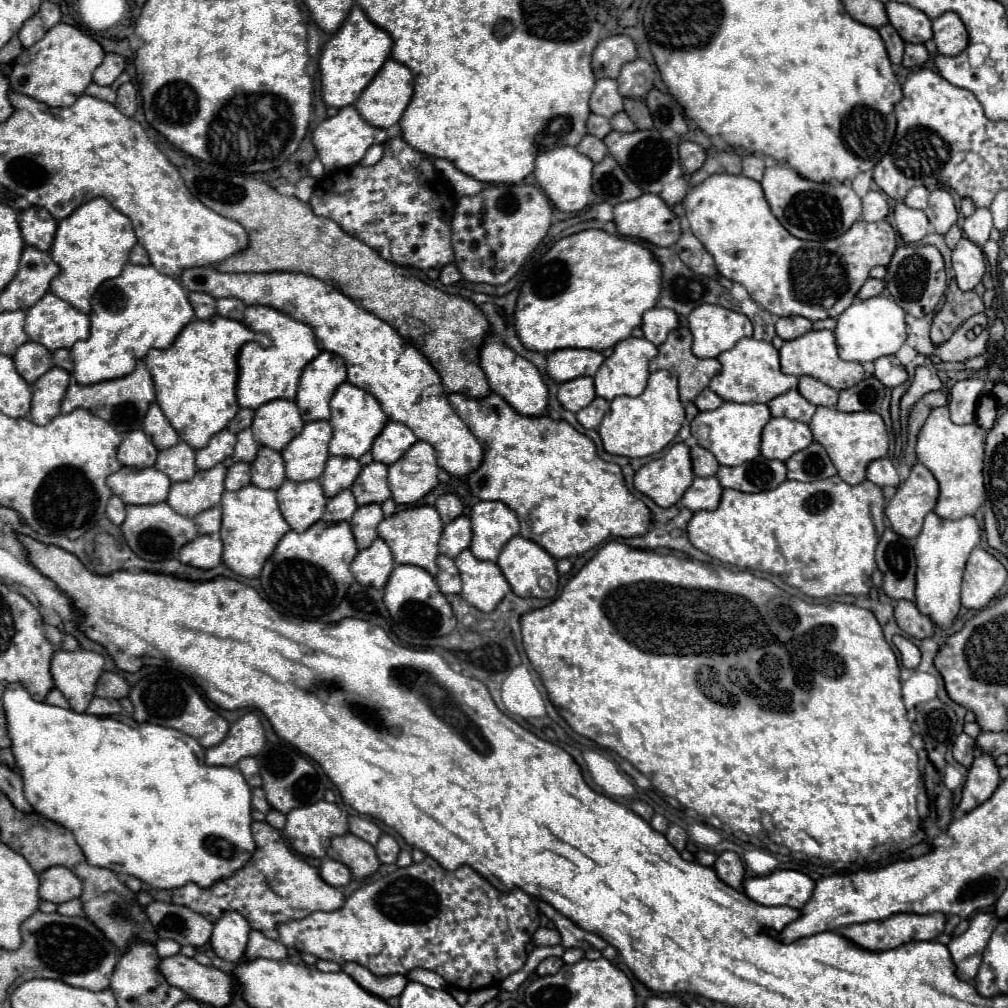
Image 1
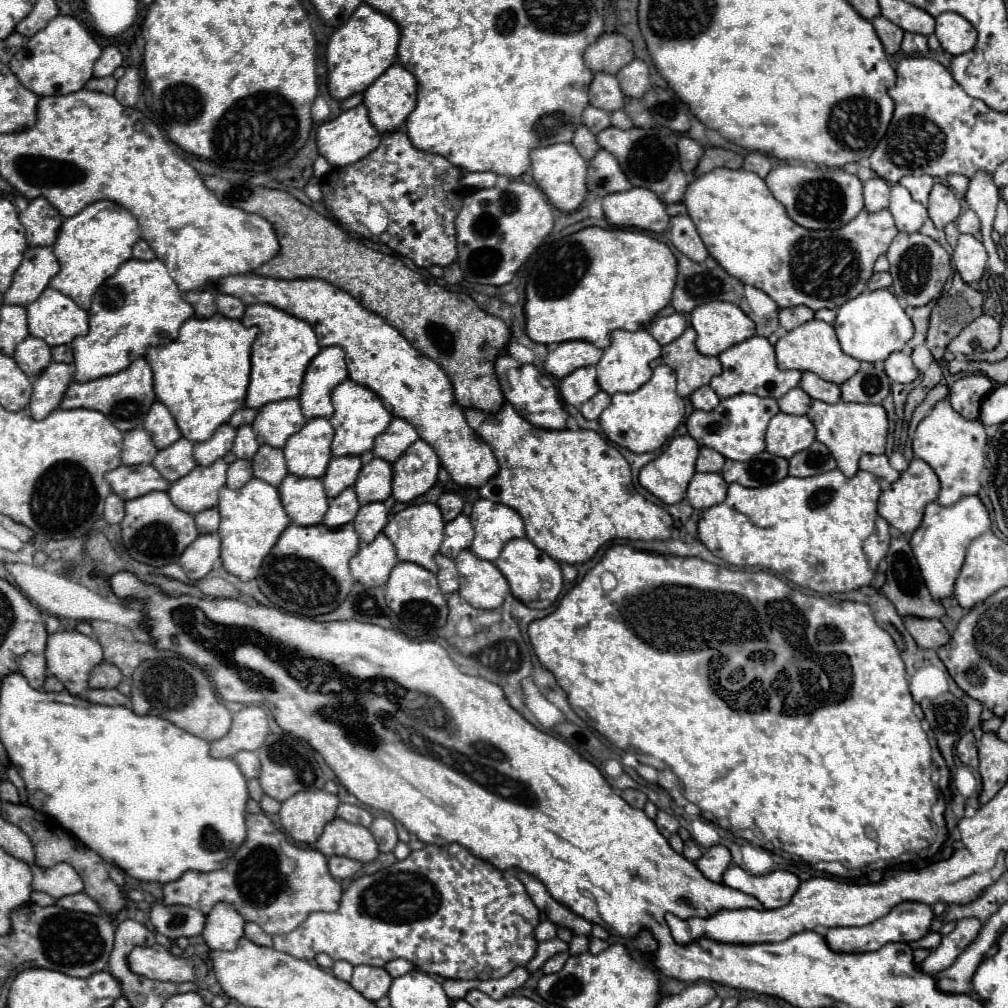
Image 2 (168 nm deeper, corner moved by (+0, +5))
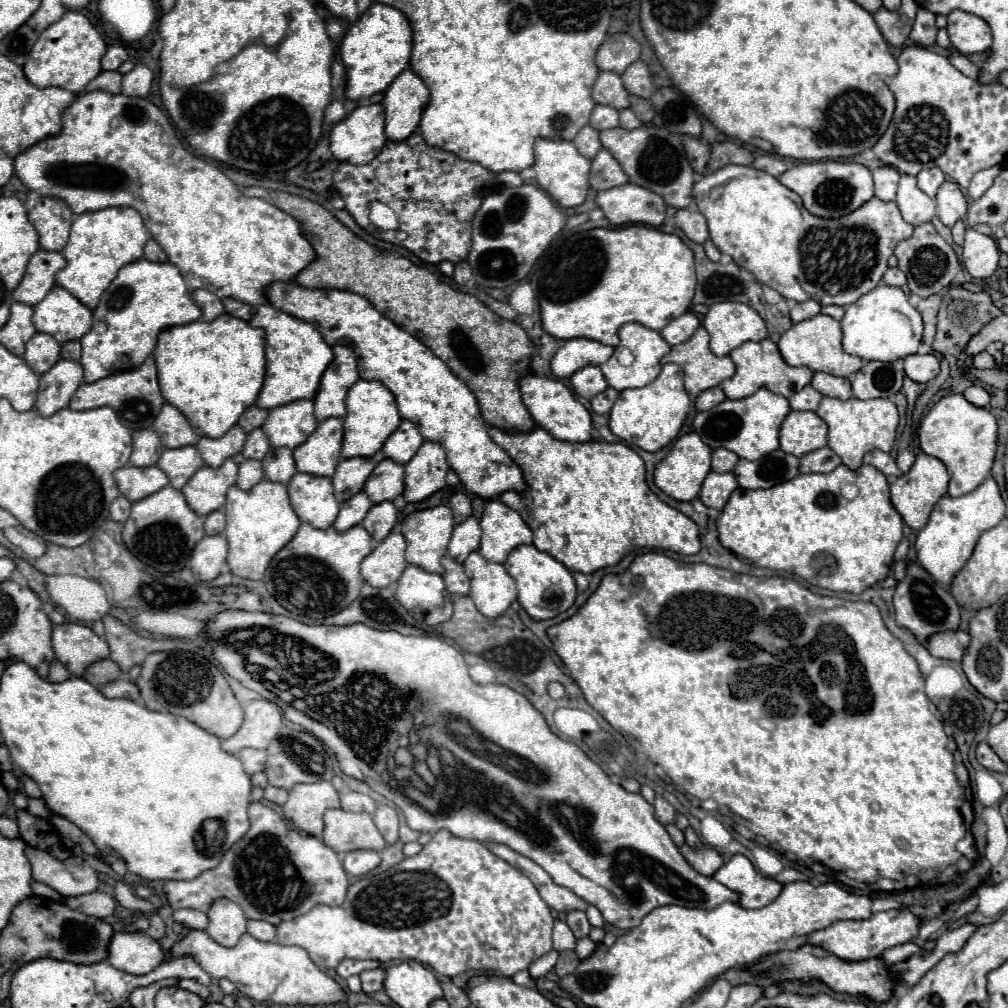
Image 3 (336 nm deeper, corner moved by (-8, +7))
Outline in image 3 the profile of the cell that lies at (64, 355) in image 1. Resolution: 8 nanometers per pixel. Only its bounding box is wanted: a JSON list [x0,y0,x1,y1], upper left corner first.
[61,340,81,360]

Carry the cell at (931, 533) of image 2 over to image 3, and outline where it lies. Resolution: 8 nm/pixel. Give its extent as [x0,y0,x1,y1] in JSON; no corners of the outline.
[915,478,1005,584]

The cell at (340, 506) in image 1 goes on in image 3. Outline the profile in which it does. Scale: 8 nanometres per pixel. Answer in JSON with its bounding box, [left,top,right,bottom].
[333,492,373,532]

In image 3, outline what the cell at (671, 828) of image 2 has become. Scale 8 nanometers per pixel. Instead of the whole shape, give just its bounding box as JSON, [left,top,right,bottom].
[653,796,675,826]

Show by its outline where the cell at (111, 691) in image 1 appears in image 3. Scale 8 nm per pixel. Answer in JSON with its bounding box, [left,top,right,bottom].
[83,658,121,686]

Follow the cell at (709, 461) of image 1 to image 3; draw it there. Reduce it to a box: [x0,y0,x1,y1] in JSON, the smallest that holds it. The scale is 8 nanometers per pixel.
[711,448,739,472]

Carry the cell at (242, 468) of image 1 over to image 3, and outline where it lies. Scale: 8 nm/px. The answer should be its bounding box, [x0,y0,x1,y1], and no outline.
[237,460,265,490]

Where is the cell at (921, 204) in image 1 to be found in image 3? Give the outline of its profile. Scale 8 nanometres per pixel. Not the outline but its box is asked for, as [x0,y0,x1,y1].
[917,168,945,198]

